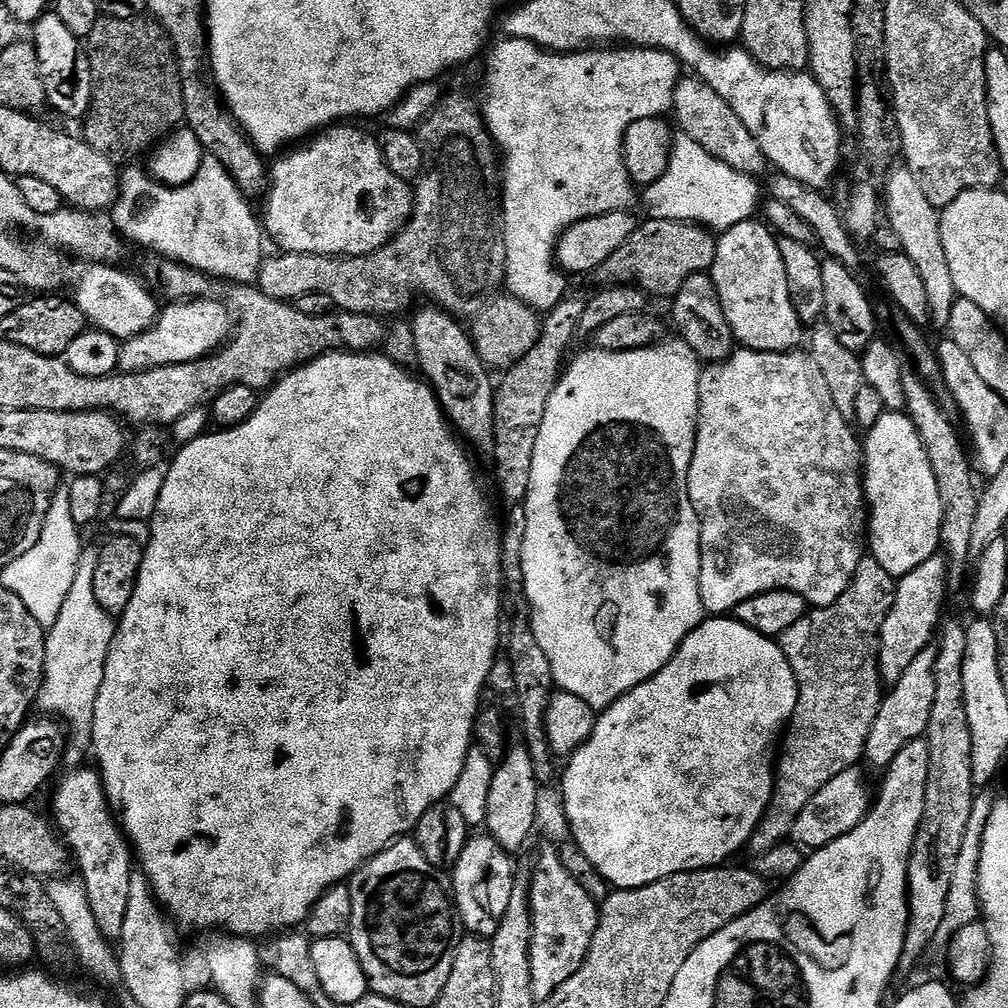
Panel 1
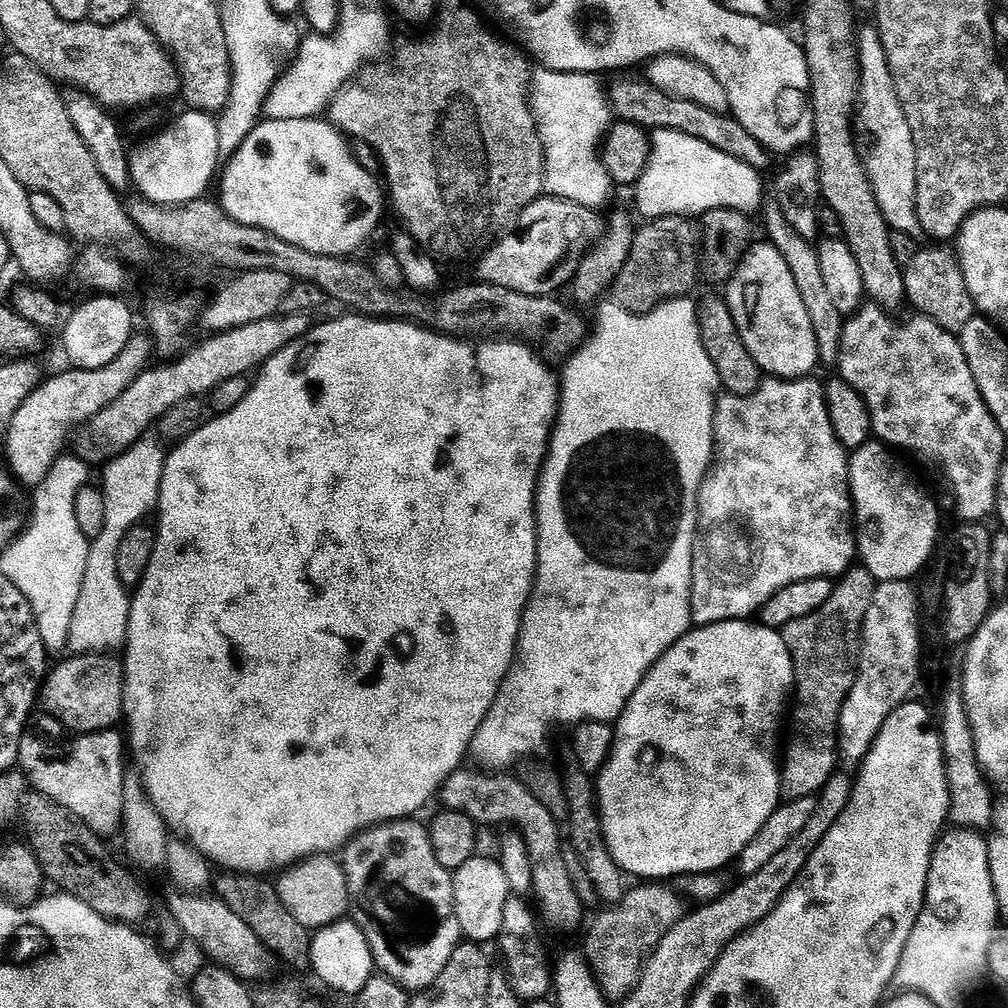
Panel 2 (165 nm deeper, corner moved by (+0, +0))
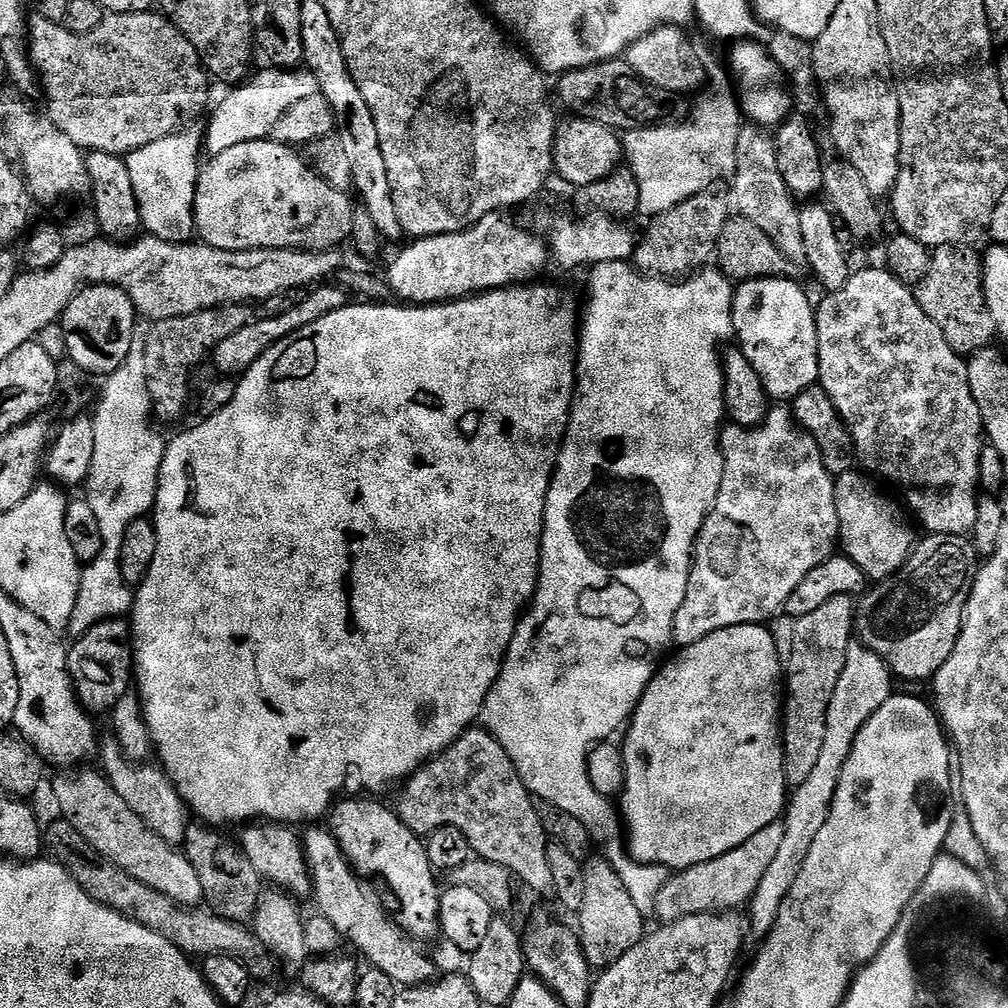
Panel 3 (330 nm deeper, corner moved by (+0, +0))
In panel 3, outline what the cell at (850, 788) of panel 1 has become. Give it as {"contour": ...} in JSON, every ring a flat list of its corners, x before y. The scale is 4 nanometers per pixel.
{"contour":[[783,823,771,824,758,830,754,838,746,838,742,846,734,846,734,850,718,858,669,875,668,882,658,898,656,916,662,918,661,921,671,922,694,914,743,909,743,904,745,907,758,890,766,870,774,863,774,858,778,858,778,850,782,847,785,835]]}

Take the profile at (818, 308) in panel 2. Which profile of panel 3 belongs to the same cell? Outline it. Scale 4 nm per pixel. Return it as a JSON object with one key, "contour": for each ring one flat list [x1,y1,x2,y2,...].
{"contour":[[751,122,741,127,736,151,736,170,732,182,731,195,734,197,735,211,750,222,754,222,754,226,759,226,765,232,766,238,770,238,770,242,774,242,774,246,782,250,789,265,807,265,806,245,802,238,801,205,786,186,786,178,779,169,778,150,771,131]]}

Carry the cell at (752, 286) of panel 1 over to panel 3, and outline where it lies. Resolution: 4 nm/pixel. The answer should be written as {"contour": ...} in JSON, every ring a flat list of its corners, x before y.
{"contour":[[771,276,757,280,745,280,735,289,732,298,732,317,734,318,734,336,740,351,746,354,750,366,754,366,762,386,769,397,776,402,791,402,802,390,818,383,818,326,816,309,811,300,792,278]]}

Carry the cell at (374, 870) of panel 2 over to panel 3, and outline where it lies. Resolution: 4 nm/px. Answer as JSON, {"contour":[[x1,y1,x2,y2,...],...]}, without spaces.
{"contour":[[364,796,357,800,340,798,335,801,330,821,337,844,356,869,357,876,376,879,375,887,386,897,386,907,396,923,417,942,432,940,440,932,442,888,436,885,438,876,428,857,425,841,402,822,399,811,392,809,391,812,376,801,379,799]]}

